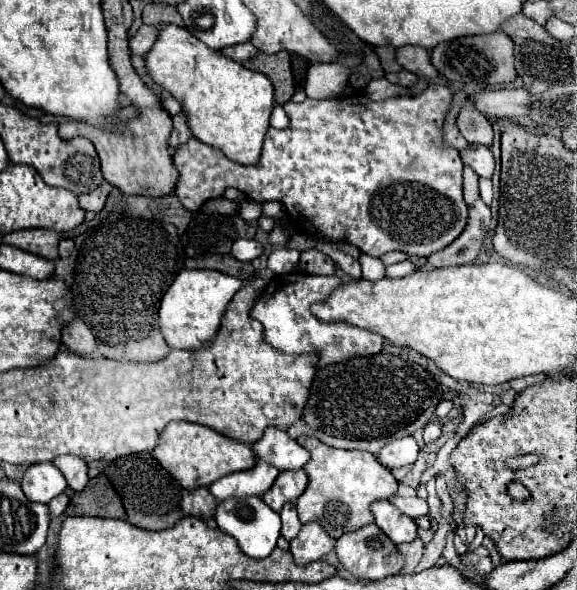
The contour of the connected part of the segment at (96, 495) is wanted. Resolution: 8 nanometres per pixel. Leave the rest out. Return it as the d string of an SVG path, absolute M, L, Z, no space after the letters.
M107 476L93 478L83 492L71 496L65 510L67 516L101 516L101 518L125 518L125 508L119 494L107 480Z

